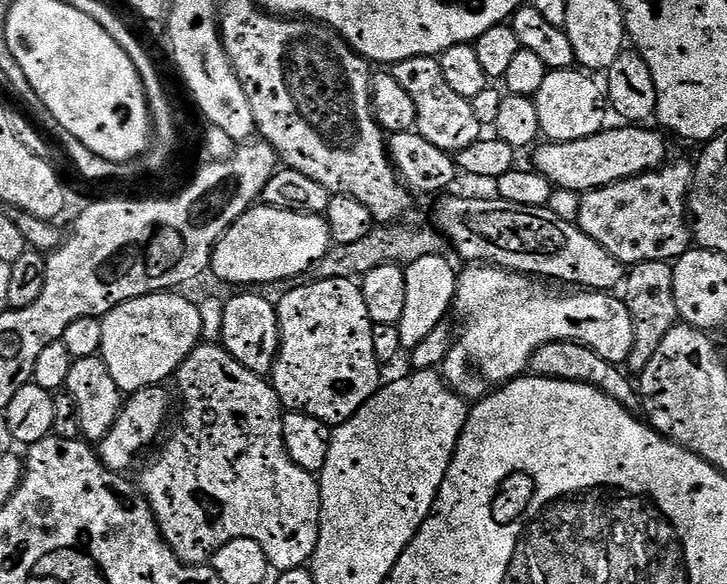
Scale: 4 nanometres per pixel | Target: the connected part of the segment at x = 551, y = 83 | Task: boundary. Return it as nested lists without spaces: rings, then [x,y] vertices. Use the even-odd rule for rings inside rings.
[[[552,70],[545,74],[542,78],[542,86],[538,86],[534,97],[536,122],[540,127],[540,136],[545,141],[557,144],[595,136],[605,127],[606,96],[601,85],[599,88],[588,77],[591,75],[585,74],[583,71],[566,71]]]

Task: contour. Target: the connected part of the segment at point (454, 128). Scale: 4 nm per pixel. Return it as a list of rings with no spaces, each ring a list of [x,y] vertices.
[[[419,56],[406,58],[402,62],[391,65],[390,75],[410,94],[416,111],[415,131],[420,134],[431,146],[438,150],[455,154],[463,148],[481,139],[480,120],[476,117],[473,105],[458,94],[454,94],[442,78],[440,61],[435,56]]]

